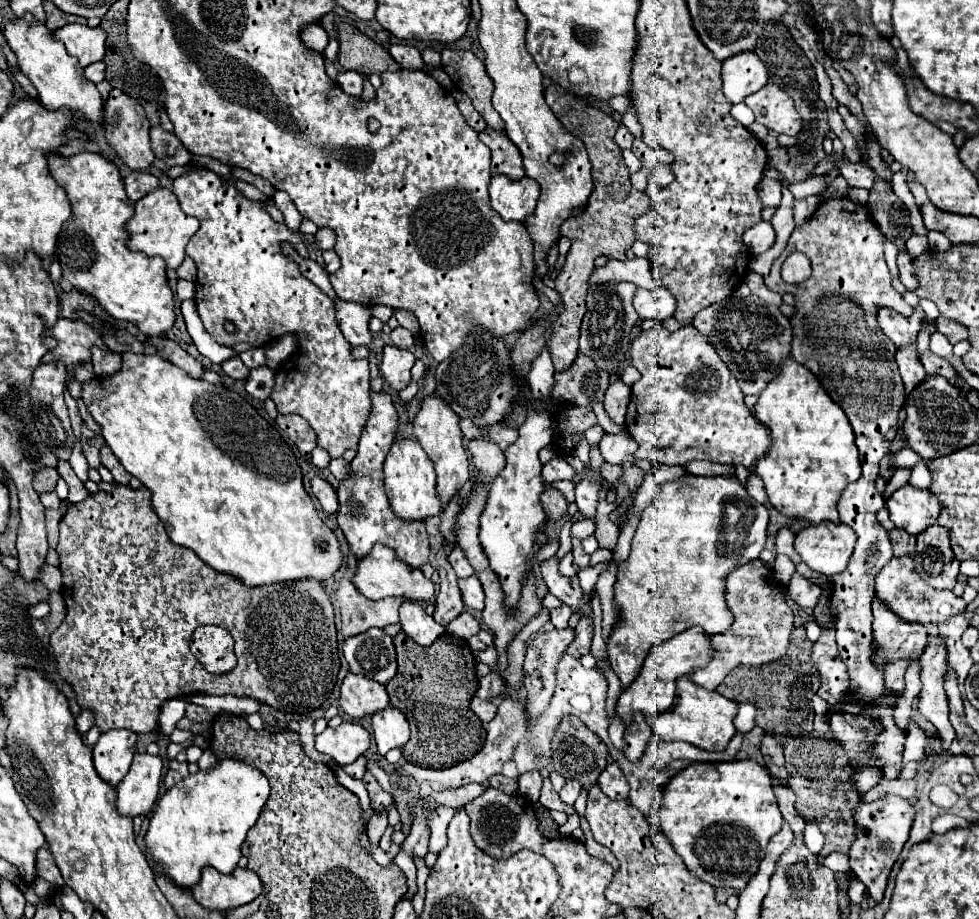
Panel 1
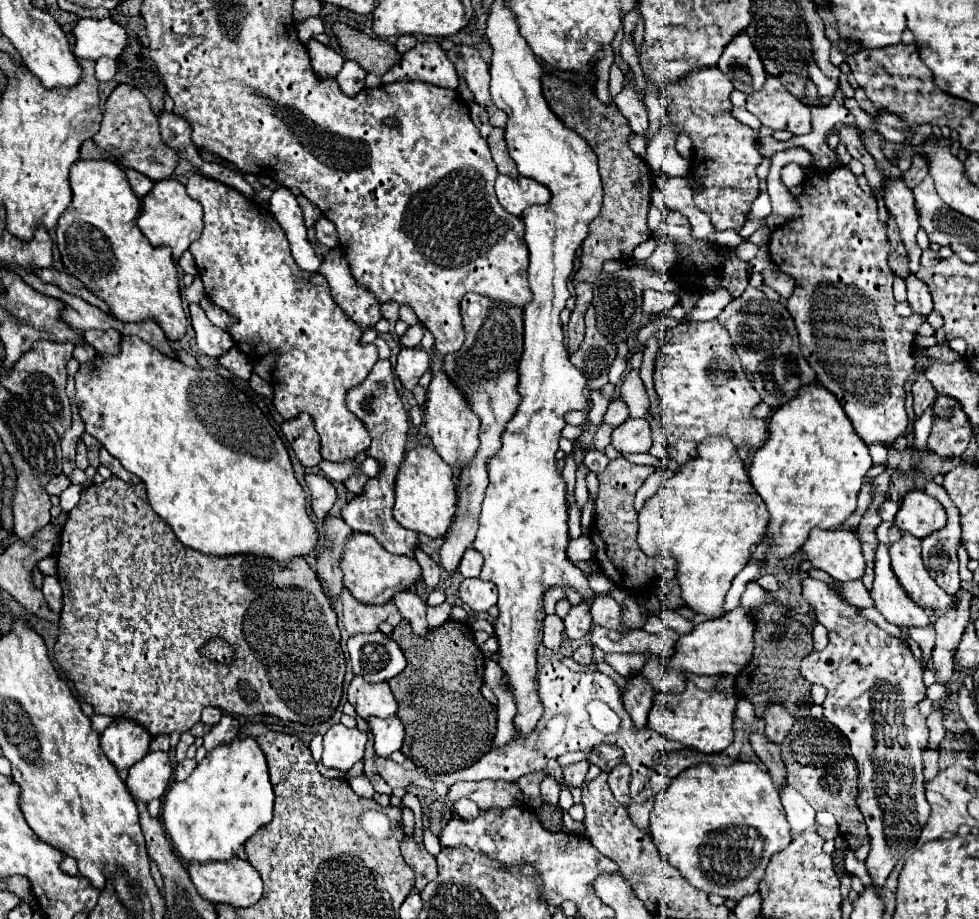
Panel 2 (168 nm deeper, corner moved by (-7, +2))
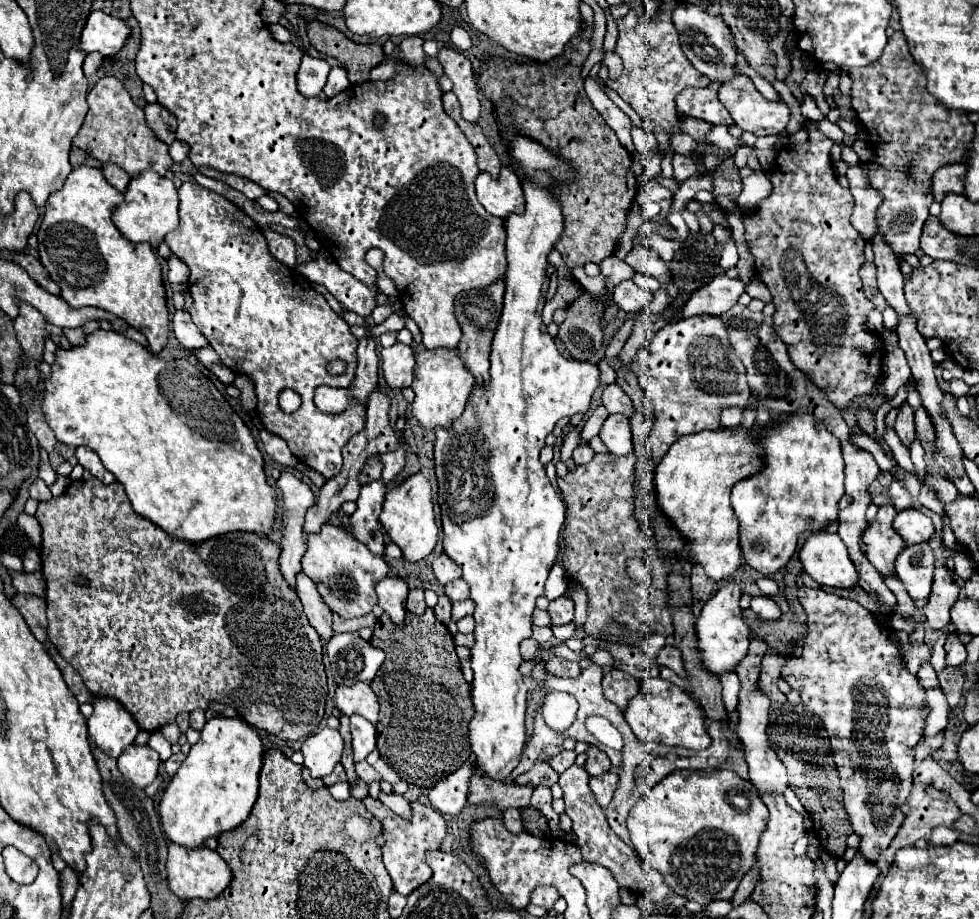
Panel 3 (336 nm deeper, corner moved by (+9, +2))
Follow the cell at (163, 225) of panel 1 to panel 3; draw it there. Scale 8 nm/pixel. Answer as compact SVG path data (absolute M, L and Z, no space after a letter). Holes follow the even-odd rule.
M150 170L138 174L130 180L124 202L116 208L112 218L116 228L132 242L148 242L152 248L158 248L158 244L164 242L166 234L178 228L178 192L172 180L162 178Z

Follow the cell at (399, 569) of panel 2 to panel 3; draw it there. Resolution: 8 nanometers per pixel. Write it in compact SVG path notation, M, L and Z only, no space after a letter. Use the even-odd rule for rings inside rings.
M324 524L320 534L308 536L306 554L302 556L302 570L318 584L318 590L330 610L340 614L342 618L356 618L368 614L376 604L376 582L386 578L390 572L384 558L374 556L344 528L332 524Z

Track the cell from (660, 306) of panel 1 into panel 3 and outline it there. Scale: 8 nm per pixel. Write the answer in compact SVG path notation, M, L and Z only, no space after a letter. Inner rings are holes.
M626 280L614 288L614 302L624 312L642 312L652 302L652 294L636 286L632 280Z

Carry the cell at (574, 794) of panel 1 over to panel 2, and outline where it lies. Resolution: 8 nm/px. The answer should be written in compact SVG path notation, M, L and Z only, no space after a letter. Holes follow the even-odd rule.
M584 760L584 762L576 762L576 764L570 764L566 768L562 768L564 772L564 780L568 786L580 786L588 774L588 768L590 768L590 762Z

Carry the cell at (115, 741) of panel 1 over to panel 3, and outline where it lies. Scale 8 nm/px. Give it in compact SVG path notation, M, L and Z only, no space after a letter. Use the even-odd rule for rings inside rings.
M96 698L92 702L94 712L88 718L90 742L110 758L118 758L126 746L130 746L138 734L136 720L118 706L116 700Z

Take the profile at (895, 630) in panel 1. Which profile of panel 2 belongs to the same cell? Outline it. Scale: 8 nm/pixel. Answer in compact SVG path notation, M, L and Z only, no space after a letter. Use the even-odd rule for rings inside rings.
M878 542L876 556L874 556L874 588L870 592L872 600L876 602L876 608L888 618L888 622L896 624L898 628L910 628L910 626L926 626L928 614L916 606L904 594L904 588L896 582L896 576L890 568L890 554L888 546Z

